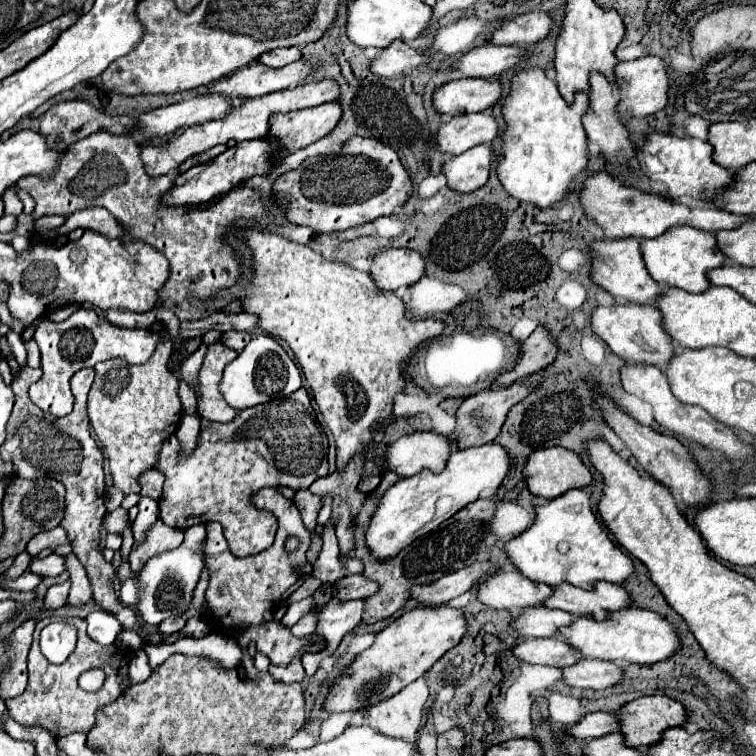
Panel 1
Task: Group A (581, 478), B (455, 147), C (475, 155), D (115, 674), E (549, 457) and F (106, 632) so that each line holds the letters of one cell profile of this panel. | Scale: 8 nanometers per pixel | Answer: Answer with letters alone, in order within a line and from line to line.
A E
B
C
D
F

